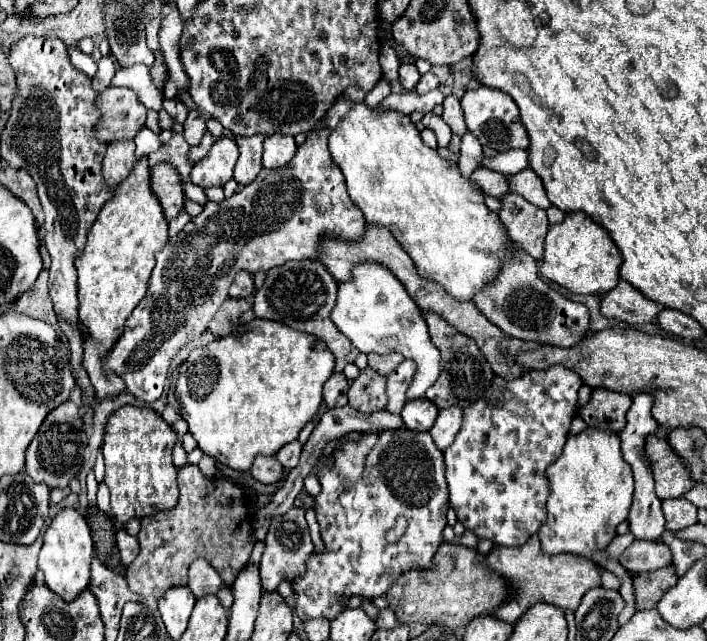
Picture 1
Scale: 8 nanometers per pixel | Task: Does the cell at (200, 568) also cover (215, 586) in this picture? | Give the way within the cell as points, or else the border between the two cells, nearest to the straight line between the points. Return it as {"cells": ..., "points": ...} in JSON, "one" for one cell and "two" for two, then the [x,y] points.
{"cells":"one","points":[[212,574]]}

